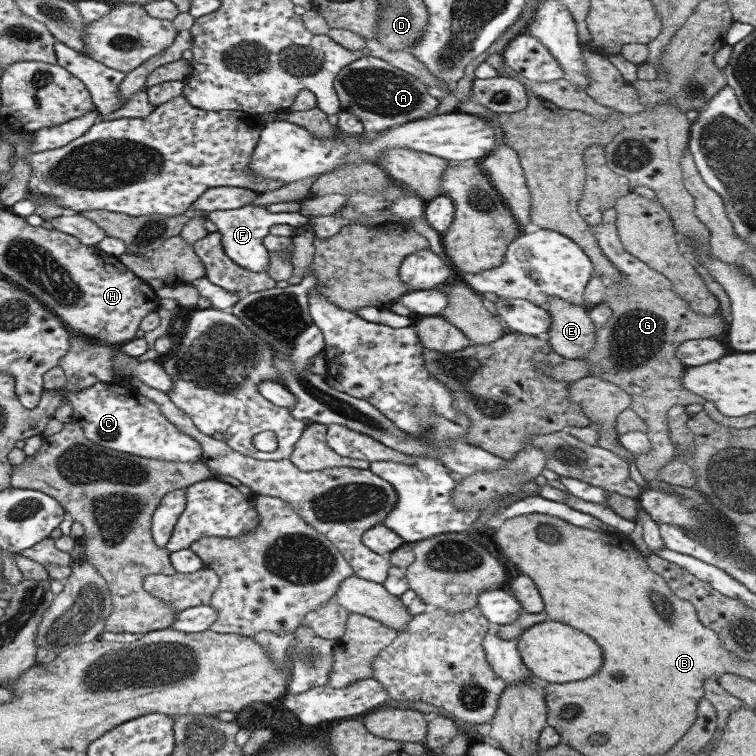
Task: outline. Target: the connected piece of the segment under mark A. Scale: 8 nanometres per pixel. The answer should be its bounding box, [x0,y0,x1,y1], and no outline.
[335,56,440,133]

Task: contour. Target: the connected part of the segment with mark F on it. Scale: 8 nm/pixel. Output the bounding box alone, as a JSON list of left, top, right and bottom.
[206,205,309,273]

